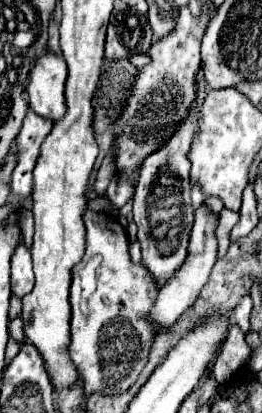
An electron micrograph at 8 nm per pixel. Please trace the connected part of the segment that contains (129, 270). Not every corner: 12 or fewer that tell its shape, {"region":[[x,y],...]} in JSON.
{"region":[[87,210],[71,344],[85,396],[149,360],[161,284],[113,214]]}

